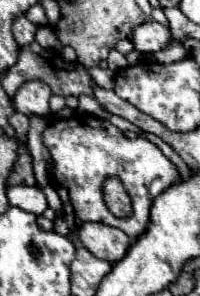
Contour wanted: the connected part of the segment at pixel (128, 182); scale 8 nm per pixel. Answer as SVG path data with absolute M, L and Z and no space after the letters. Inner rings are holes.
M74 115L70 119L54 121L44 131L44 145L54 159L54 181L62 199L62 217L54 217L54 231L64 237L70 237L84 221L98 221L122 229L130 239L136 239L146 229L148 211L154 197L178 181L176 167L154 143L142 137L126 139L114 125L94 115ZM106 175L118 175L122 179L132 199L132 217L116 219L100 201L100 183Z

